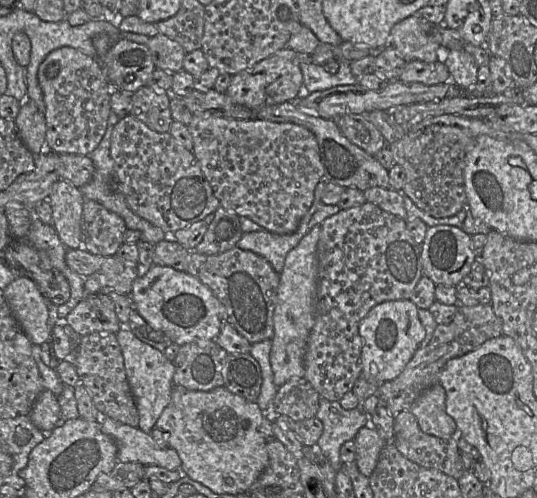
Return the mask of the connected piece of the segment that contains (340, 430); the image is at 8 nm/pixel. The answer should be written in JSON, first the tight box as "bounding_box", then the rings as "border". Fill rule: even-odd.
{"bounding_box":[316,398,376,472],"border":[[[321,398],[316,417],[324,426],[317,445],[336,472],[340,471],[344,464],[340,457],[342,445],[354,440],[358,431],[365,426],[376,429],[372,415],[365,412],[361,405],[356,409],[347,410],[338,401]]]}

